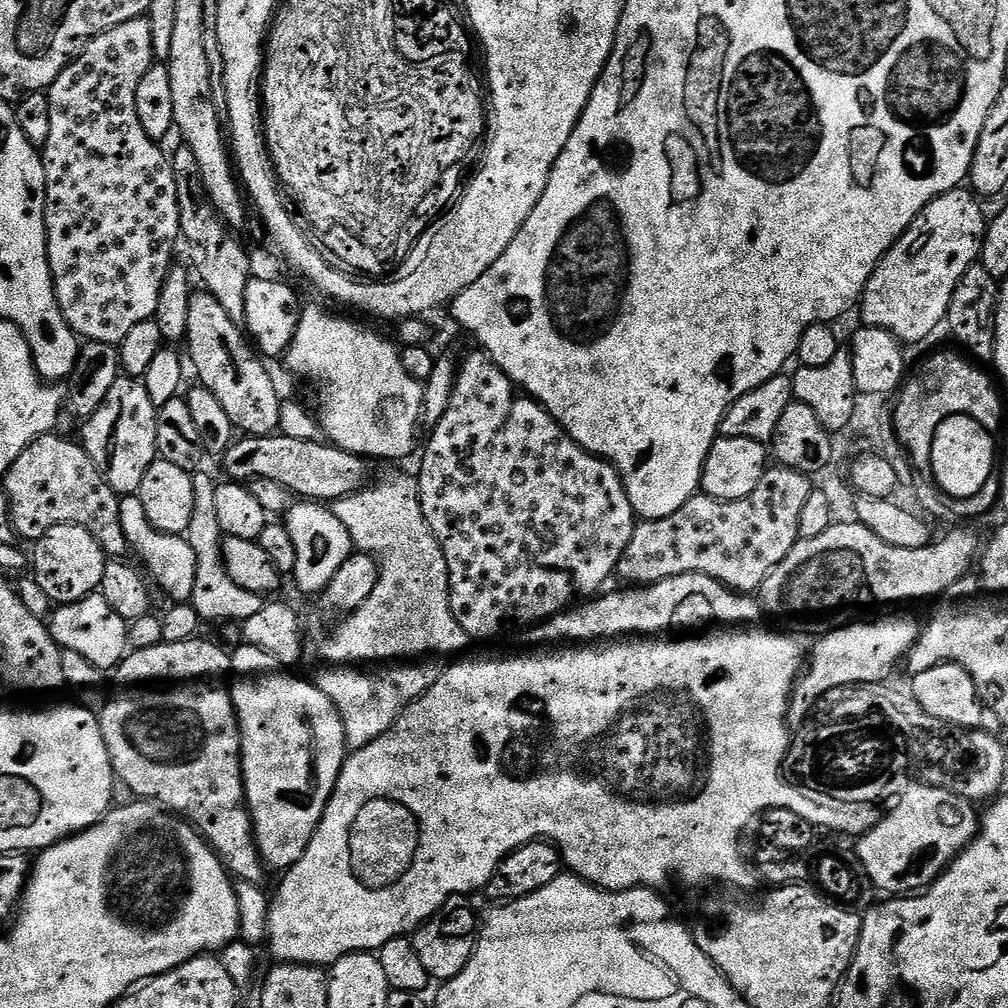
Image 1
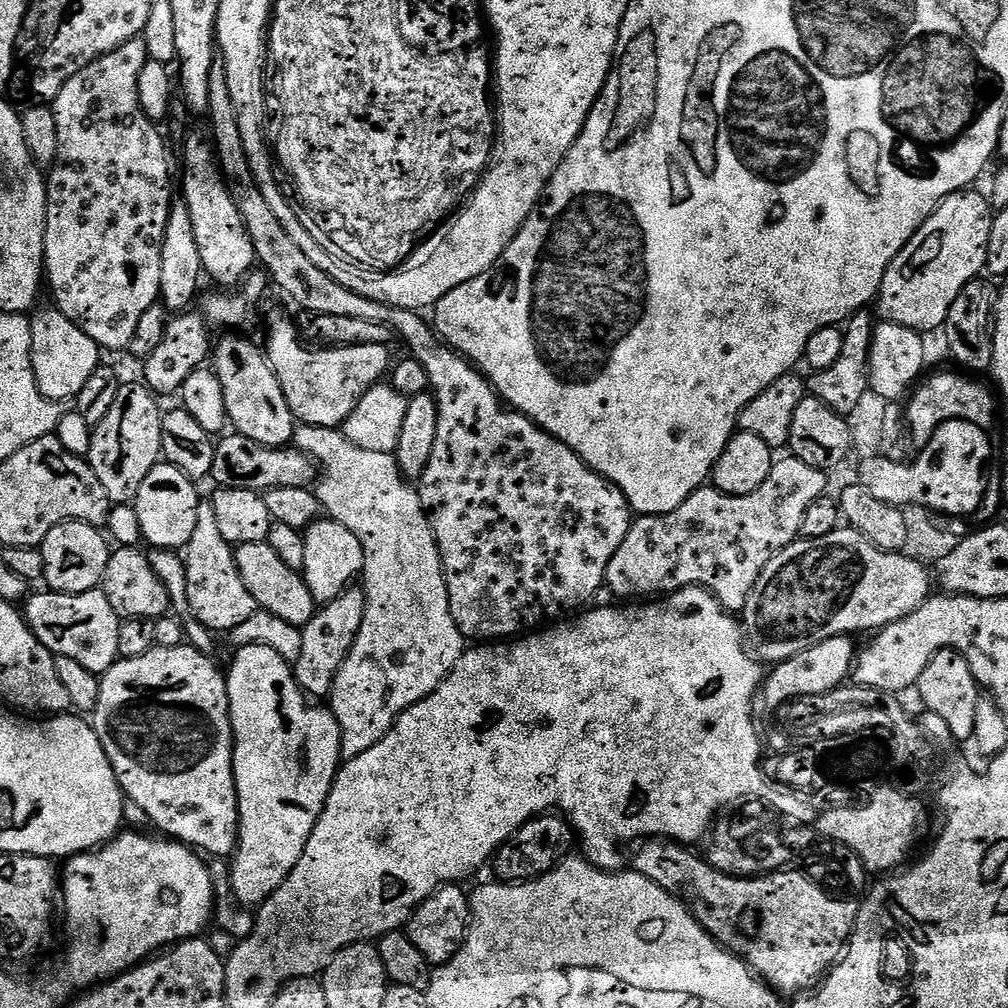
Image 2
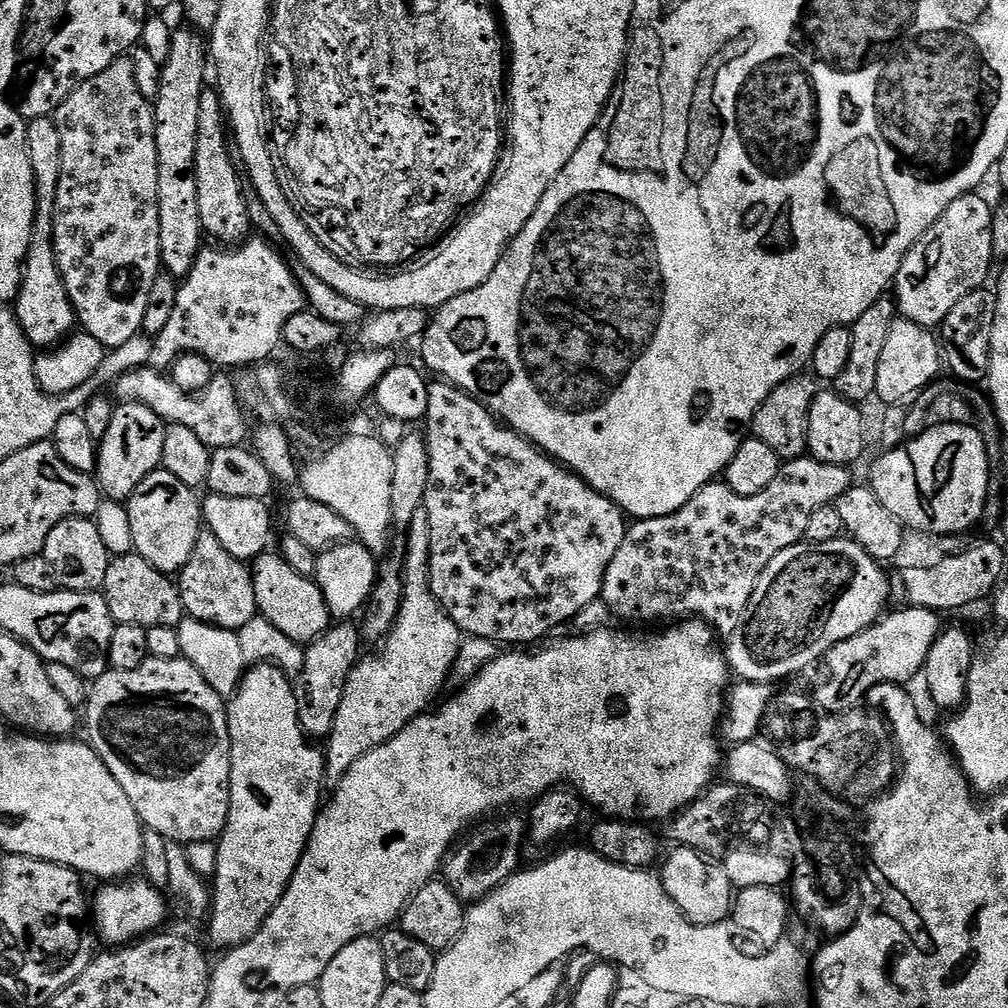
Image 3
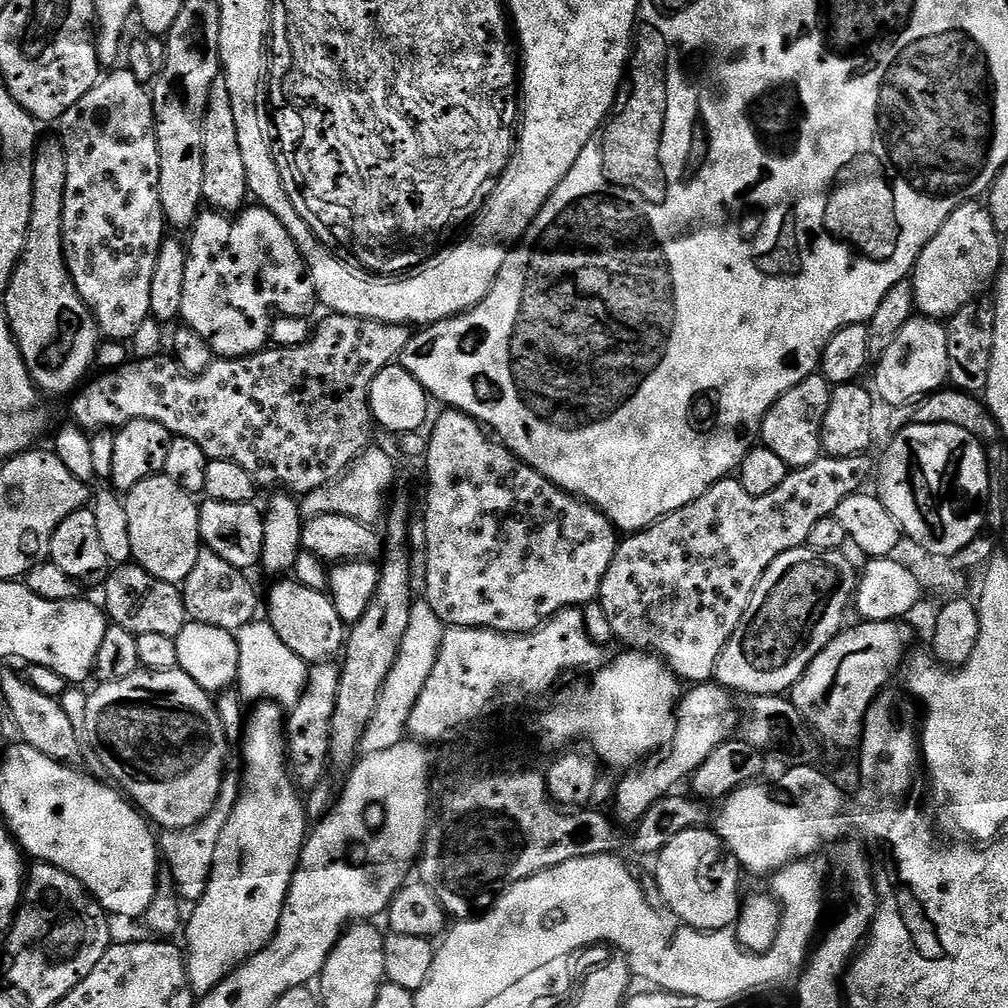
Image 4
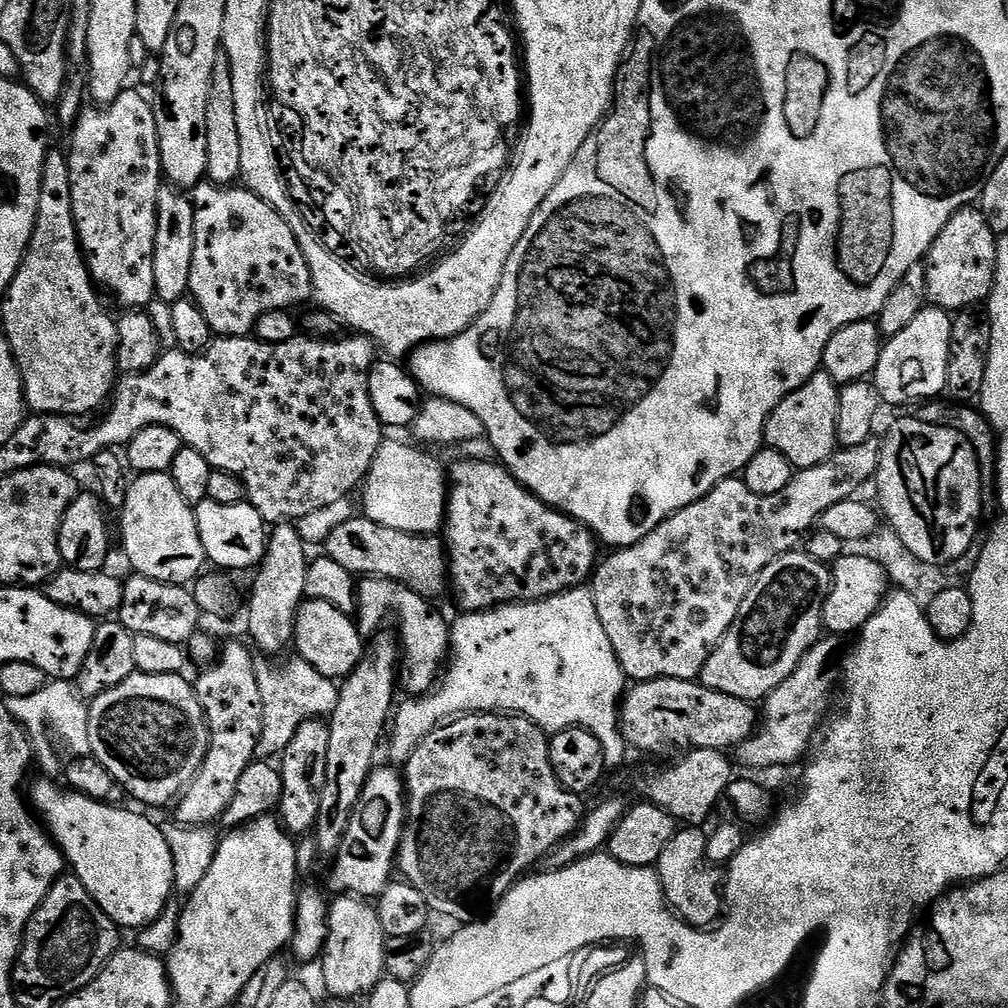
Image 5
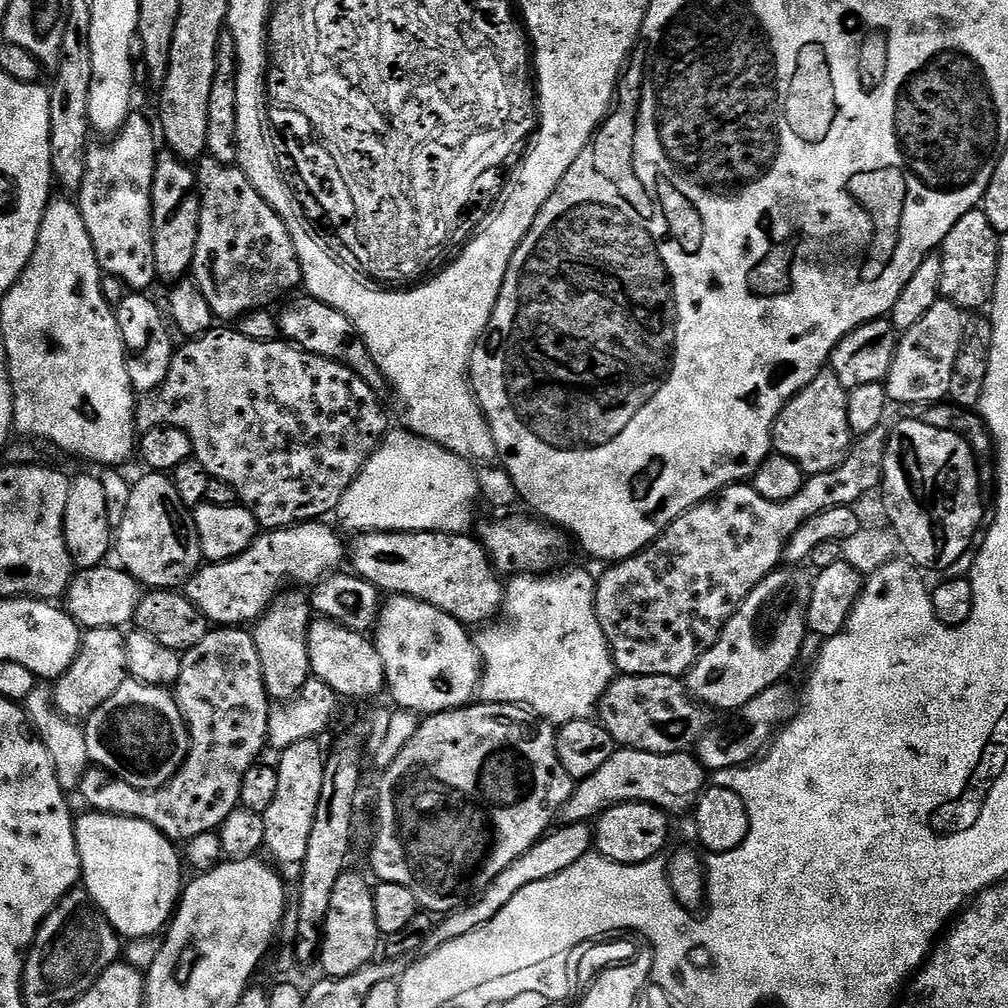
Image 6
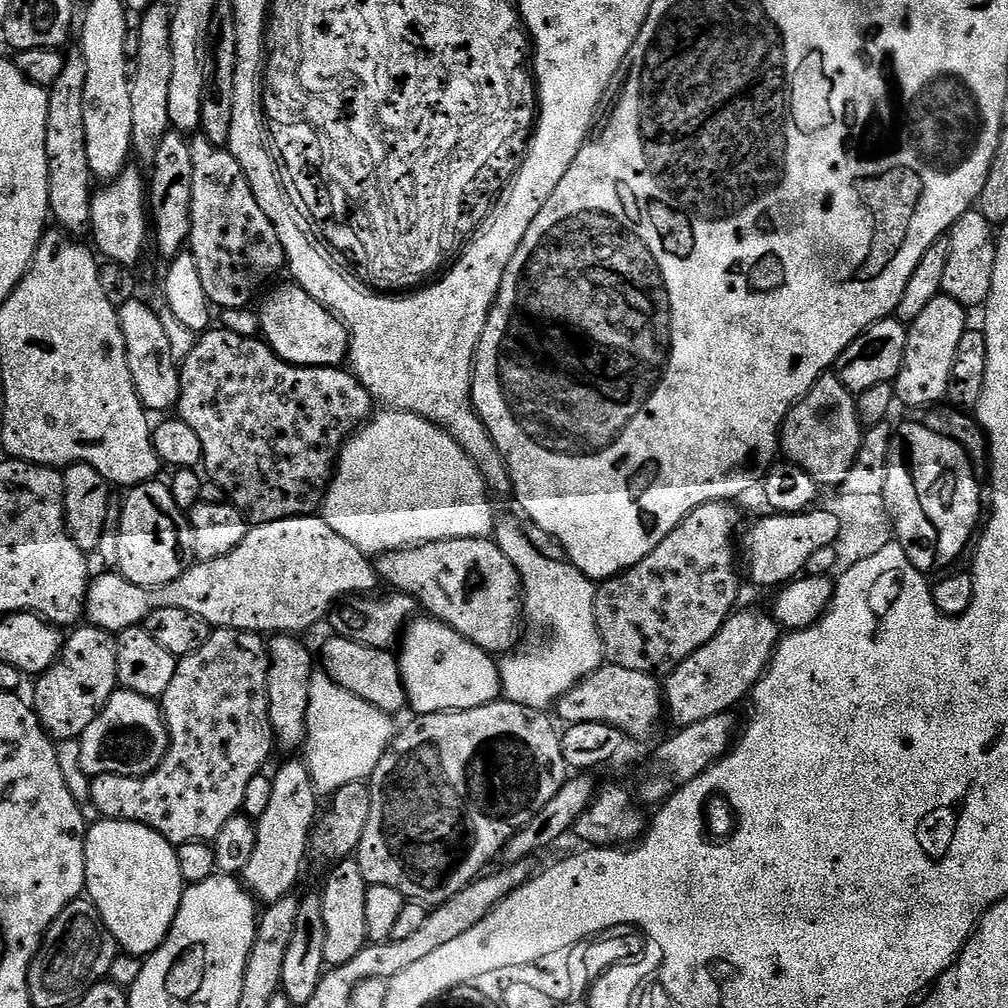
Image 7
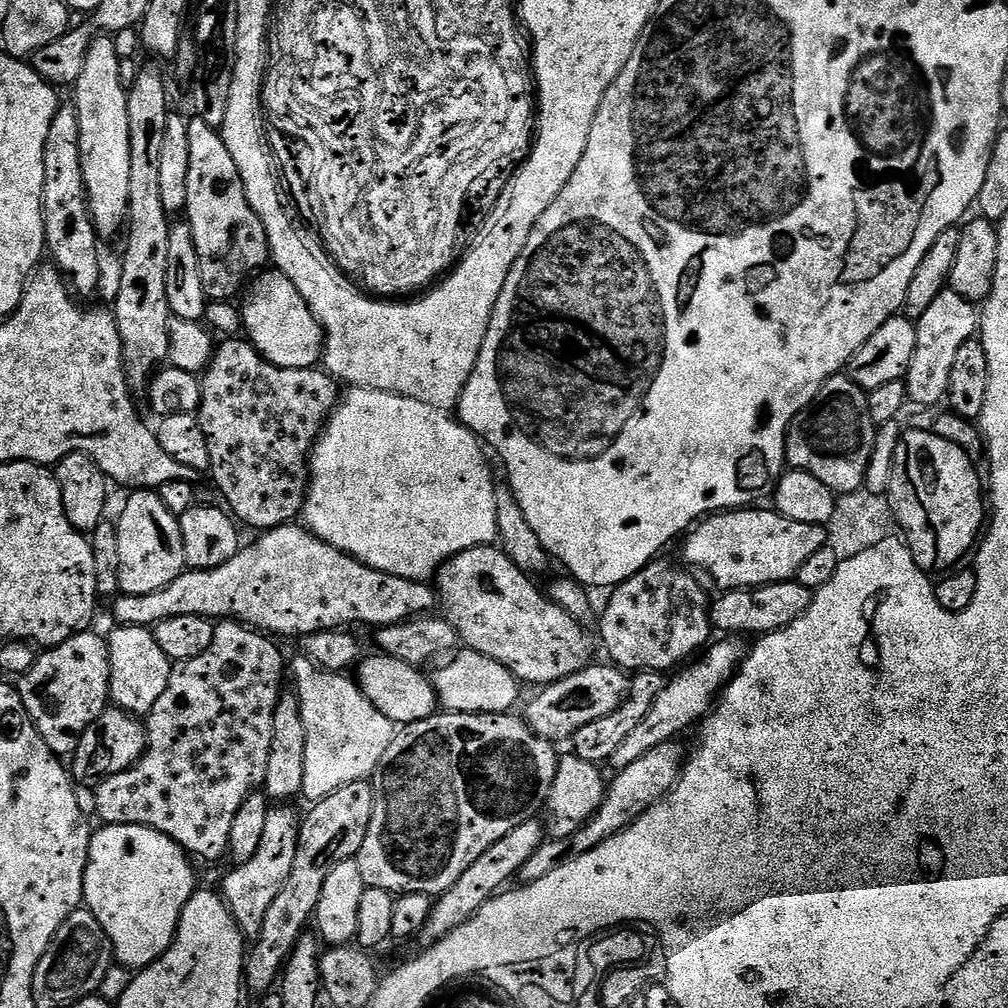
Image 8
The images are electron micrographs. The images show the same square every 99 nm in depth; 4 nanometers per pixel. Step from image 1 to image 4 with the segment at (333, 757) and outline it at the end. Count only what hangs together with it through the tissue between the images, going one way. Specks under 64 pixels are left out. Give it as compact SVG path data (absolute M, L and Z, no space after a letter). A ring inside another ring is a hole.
M260 702L251 709L246 720L246 727L242 733L242 745L244 744L244 768L242 776L242 787L240 797L234 806L233 813L230 814L229 821L226 822L225 829L221 832L218 840L218 850L215 851L212 873L209 876L209 884L206 886L202 898L191 910L192 917L187 917L186 932L188 928L188 948L186 947L186 959L188 961L188 977L192 983L192 991L196 994L207 994L213 992L231 972L236 972L254 954L258 954L274 938L278 930L278 922L282 918L284 903L288 897L288 891L292 885L292 876L296 872L296 865L300 862L300 852L304 849L304 842L308 838L310 823L308 824L308 812L304 809L304 800L301 789L295 780L292 779L288 757L286 755L286 712L280 705L271 702Z

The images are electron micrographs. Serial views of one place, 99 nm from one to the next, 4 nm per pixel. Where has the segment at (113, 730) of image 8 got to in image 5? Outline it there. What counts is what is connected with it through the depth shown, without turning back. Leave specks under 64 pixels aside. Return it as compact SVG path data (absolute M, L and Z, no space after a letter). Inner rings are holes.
M136 671L126 682L106 690L88 704L91 759L97 760L113 781L116 779L144 804L171 805L198 774L208 753L208 719L196 697L193 681L186 677Z

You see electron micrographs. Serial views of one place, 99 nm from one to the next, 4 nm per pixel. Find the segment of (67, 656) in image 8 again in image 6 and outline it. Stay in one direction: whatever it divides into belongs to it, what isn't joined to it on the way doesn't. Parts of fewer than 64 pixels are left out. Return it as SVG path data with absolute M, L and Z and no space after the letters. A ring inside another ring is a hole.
M90 628L80 637L80 649L66 674L59 676L54 682L52 703L57 711L73 722L87 721L89 716L102 706L102 702L114 698L118 694L118 686L122 686L130 678L126 666L125 633L119 628Z

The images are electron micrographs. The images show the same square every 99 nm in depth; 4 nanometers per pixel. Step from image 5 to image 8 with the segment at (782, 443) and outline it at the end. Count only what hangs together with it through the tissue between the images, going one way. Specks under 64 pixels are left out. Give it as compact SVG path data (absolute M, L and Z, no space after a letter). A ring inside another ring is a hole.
M846 374L831 376L822 390L818 390L814 402L810 402L810 406L806 406L790 422L784 451L787 463L797 472L814 474L818 482L830 486L830 490L837 494L861 491L864 487L864 475L870 466L870 454L874 454L877 427L870 418L868 393Z

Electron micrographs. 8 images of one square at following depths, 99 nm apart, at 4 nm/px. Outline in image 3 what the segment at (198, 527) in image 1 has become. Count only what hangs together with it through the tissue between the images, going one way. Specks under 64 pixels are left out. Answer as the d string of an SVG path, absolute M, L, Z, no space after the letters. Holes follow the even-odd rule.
M207 530L201 531L190 562L180 569L178 587L185 613L201 625L239 630L258 616L249 565L234 558L234 554L228 553L222 542Z

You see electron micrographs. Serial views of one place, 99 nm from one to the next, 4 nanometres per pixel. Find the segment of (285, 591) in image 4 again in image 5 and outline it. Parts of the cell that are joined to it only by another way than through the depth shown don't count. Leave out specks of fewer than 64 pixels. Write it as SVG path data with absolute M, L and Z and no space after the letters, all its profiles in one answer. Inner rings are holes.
M305 599L296 611L296 634L294 648L297 648L299 659L314 666L319 674L327 676L335 682L343 681L360 665L366 647L357 621L351 615L334 606L330 602L318 602Z

